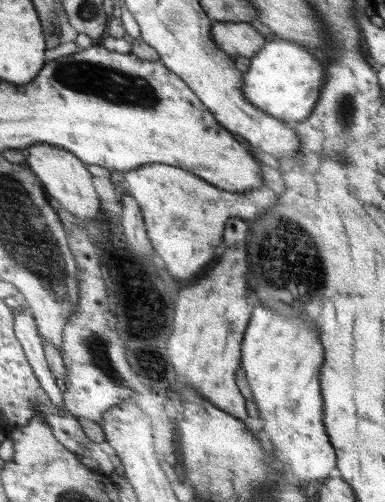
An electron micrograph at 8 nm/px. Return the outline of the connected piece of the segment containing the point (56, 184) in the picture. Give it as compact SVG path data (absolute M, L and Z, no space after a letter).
M46 143L32 144L25 152L26 167L43 181L43 188L49 199L55 199L62 209L68 209L68 212L74 213L80 219L91 221L100 214L100 200L94 192L92 176L84 168L85 163L73 152Z

